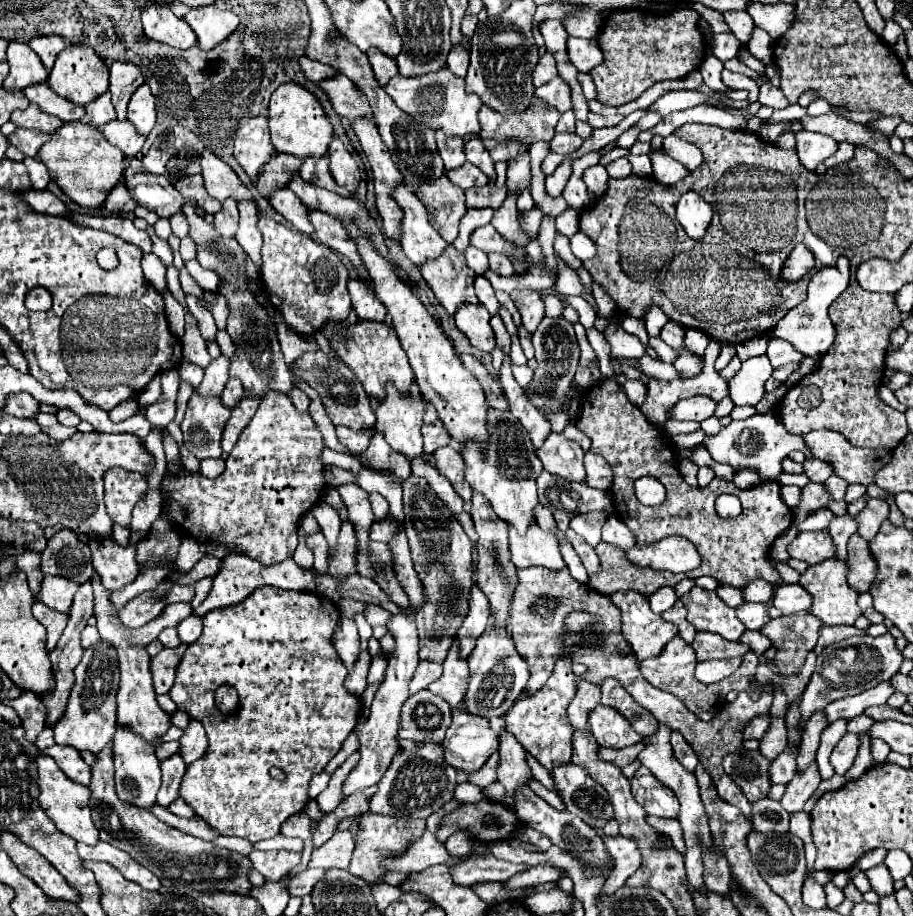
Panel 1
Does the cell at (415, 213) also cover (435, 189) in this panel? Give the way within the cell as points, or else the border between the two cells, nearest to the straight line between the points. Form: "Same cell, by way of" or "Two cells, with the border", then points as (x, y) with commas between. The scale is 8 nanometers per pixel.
Two cells, with the border (413, 189), (413, 193), (417, 195), (421, 203), (427, 208), (431, 225), (448, 244)

